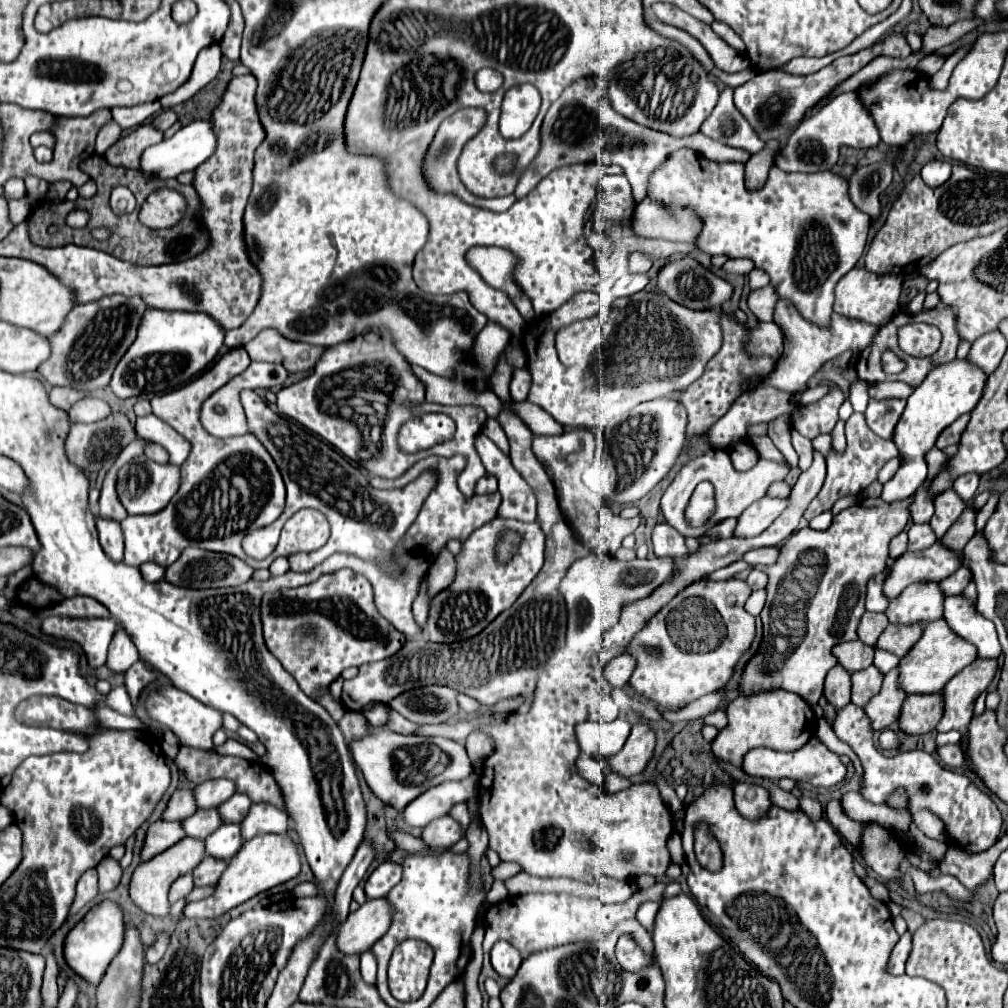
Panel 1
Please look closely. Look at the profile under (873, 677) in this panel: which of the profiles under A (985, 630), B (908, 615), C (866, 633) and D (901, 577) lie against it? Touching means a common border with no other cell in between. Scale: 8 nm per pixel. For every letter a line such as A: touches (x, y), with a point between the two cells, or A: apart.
A: apart
B: apart
C: apart
D: apart

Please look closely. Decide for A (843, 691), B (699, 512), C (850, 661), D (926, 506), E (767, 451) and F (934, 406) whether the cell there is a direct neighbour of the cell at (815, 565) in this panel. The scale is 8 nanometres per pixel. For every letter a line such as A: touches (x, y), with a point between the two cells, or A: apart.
A: touches (826, 676)
B: apart
C: touches (838, 644)
D: touches (910, 506)
E: apart
F: touches (896, 500)

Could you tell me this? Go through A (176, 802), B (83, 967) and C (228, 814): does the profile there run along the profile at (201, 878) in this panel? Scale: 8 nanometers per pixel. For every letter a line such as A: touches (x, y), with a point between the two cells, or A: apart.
A: apart
B: apart
C: apart

